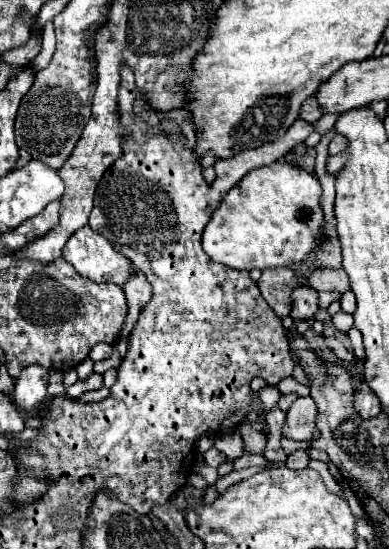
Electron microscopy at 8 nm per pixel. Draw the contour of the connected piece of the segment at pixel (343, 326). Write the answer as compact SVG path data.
M340 310L332 317L332 322L338 330L345 333L347 333L354 325L353 316L343 310Z

